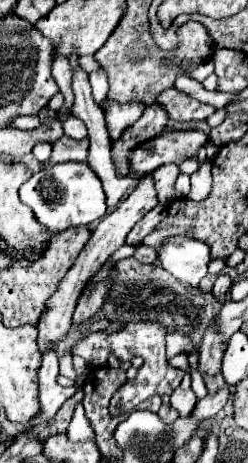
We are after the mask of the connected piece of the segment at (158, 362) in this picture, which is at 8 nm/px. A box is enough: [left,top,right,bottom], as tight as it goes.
[110,321,184,415]

